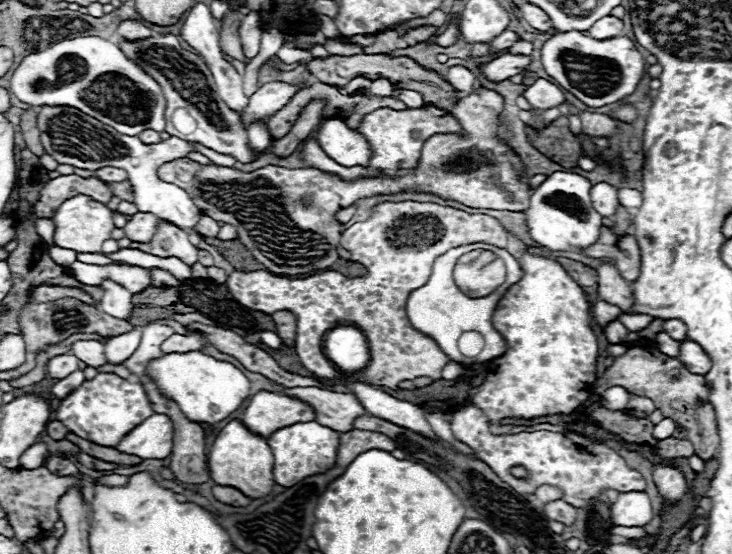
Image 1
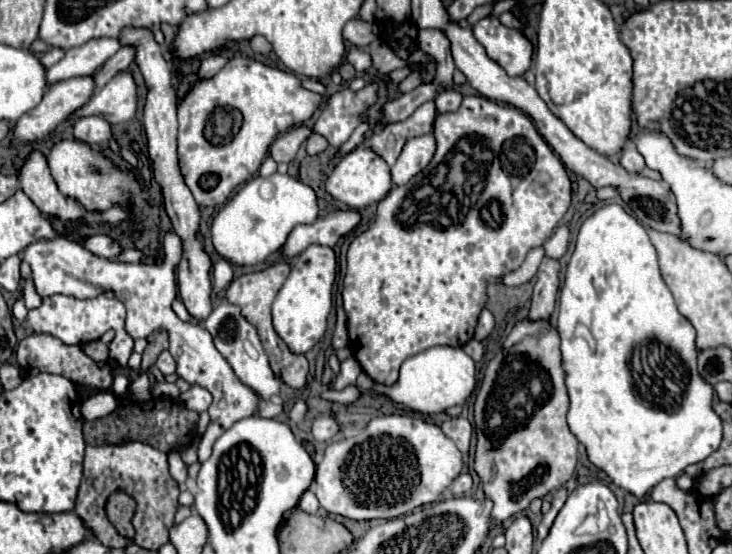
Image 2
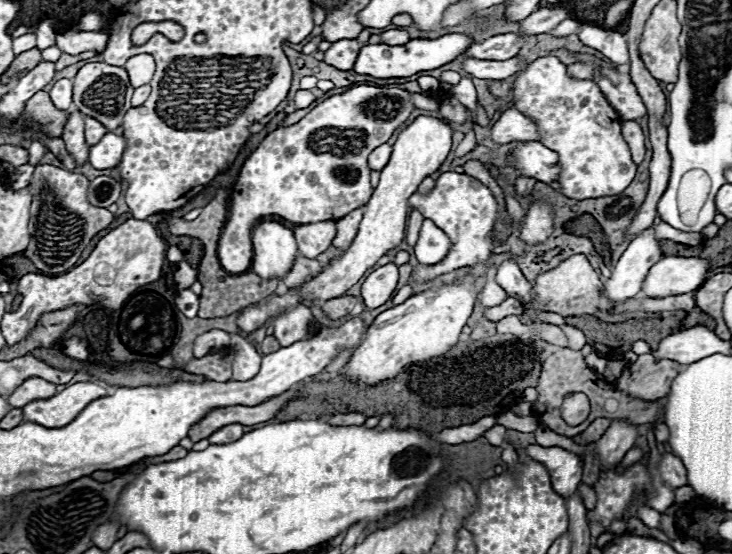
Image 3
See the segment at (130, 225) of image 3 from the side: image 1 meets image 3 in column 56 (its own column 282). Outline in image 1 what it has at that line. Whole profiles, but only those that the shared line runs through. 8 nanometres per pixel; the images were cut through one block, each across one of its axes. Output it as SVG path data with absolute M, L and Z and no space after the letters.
M382 202L372 208L368 220L352 224L340 239L340 246L350 250L352 260L368 268L366 276L348 278L340 272L324 270L306 278L288 278L268 270L234 270L226 278L226 288L246 308L260 312L294 312L298 316L296 354L300 356L300 362L322 380L340 380L344 376L326 360L322 346L324 334L338 324L360 328L370 350L370 360L360 376L368 384L398 390L402 380L414 380L420 376L432 380L442 378L442 368L452 362L430 336L418 332L410 324L406 316L406 300L414 288L426 284L430 268L442 252L474 242L502 248L502 224L486 214L468 214L434 202Z

